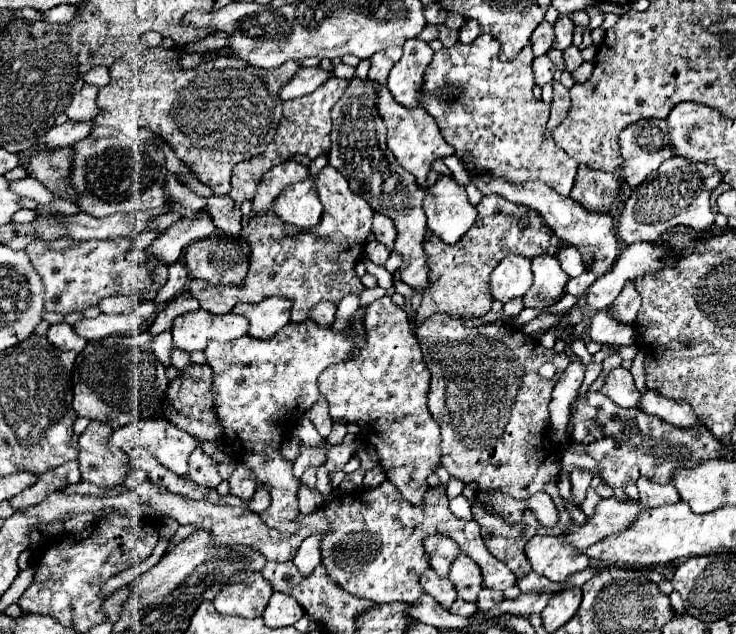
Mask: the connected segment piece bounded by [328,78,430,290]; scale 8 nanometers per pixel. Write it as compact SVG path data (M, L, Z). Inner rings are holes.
M350 80L350 86L346 88L344 96L338 100L338 104L332 108L332 148L328 152L328 160L330 166L336 168L342 176L346 176L346 180L350 182L352 192L360 194L362 198L368 200L370 208L374 208L374 212L384 214L388 218L394 220L396 226L396 242L394 242L394 252L398 252L402 256L402 264L400 264L400 280L406 282L408 286L412 286L414 290L426 290L430 286L430 266L426 264L426 252L424 252L424 236L426 236L426 216L422 212L422 200L424 200L424 190L420 186L416 186L416 180L410 172L406 172L394 158L394 154L388 150L386 146L386 126L382 122L382 118L378 116L378 108L376 108L376 90L380 84L370 82L370 80Z

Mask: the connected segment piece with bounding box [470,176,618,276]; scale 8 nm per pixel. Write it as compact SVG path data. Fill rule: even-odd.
M470 176L470 184L474 184L484 196L486 194L500 194L506 200L514 202L514 204L524 204L528 208L538 210L544 220L548 222L548 226L556 232L558 238L562 238L568 244L574 244L578 248L578 252L582 254L584 266L588 270L592 270L596 276L602 276L606 272L610 272L610 268L616 262L618 256L618 240L616 240L616 232L614 232L614 218L608 212L588 212L586 208L582 208L582 204L578 204L576 200L572 200L570 196L558 196L558 192L554 192L550 186L542 184L542 182L526 182L526 184L510 184L510 180L490 180L490 176Z

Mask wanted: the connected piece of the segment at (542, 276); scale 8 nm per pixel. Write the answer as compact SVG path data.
M548 254L532 258L532 274L534 274L534 282L522 298L524 306L546 308L556 304L568 282L568 276L566 272L562 272L558 260Z

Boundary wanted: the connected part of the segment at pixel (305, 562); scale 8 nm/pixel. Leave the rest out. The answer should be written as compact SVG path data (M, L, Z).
M312 534L298 548L298 552L294 556L294 564L302 576L310 576L314 572L314 568L320 564L320 552L318 552L320 540L320 534Z

